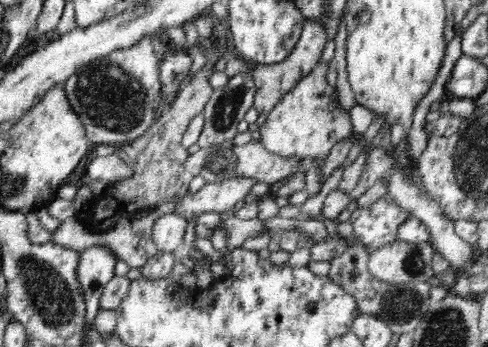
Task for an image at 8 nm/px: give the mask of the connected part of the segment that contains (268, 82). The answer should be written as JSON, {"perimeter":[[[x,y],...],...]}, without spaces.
{"perimeter":[[[307,20],[303,24],[295,49],[287,56],[285,61],[273,65],[258,64],[253,67],[252,76],[256,85],[254,106],[259,114],[269,115],[279,103],[281,97],[284,97],[285,93],[294,89],[299,81],[311,73],[311,70],[319,64],[319,59],[321,59],[327,42],[325,26],[321,22],[317,22],[317,20]]]}

